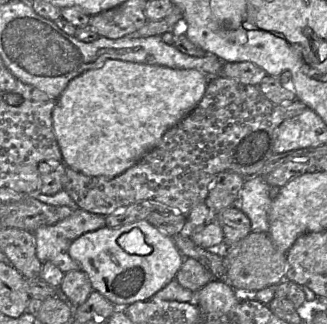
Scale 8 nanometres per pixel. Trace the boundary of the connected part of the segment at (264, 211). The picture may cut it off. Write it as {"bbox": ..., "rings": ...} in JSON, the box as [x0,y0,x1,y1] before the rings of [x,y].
{"bbox":[234,176,270,233],"rings":[[[256,176],[246,181],[234,208],[242,210],[250,219],[253,232],[269,233],[270,186],[265,177]]]}

